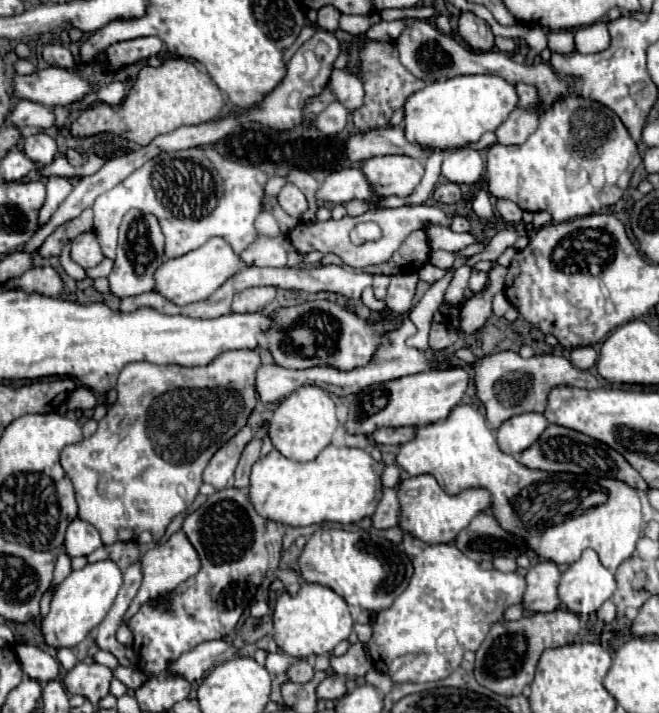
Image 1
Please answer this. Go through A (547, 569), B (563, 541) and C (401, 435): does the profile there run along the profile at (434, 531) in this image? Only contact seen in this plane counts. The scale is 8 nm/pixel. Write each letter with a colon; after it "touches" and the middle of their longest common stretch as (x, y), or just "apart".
A: apart
B: touches (459, 492)
C: apart

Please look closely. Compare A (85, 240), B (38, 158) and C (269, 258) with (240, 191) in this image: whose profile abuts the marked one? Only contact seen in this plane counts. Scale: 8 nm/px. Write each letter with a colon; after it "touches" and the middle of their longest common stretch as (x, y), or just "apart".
A: touches (98, 243)
B: apart
C: touches (250, 245)

